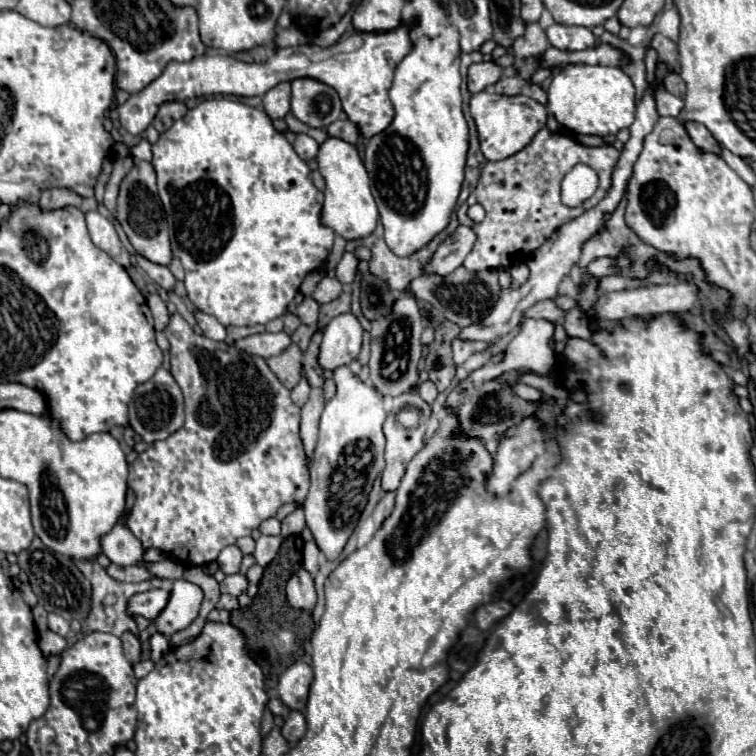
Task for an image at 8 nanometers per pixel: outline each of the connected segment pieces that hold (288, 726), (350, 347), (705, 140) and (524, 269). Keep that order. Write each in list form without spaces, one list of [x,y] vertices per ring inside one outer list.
[[[291,711],[291,715],[285,719],[285,725],[283,725],[281,733],[287,739],[287,743],[291,747],[295,747],[299,743],[299,739],[305,735],[305,717],[303,717],[303,713]]]
[[[351,313],[335,317],[323,331],[319,347],[319,365],[325,371],[335,371],[341,365],[349,365],[361,351],[363,329]]]
[[[685,123],[689,137],[693,139],[693,143],[701,149],[701,151],[713,151],[719,153],[719,145],[717,141],[711,137],[711,133],[701,125],[701,123]]]
[[[517,263],[509,271],[511,271],[511,277],[513,277],[513,287],[519,287],[529,277],[529,267],[525,263]]]

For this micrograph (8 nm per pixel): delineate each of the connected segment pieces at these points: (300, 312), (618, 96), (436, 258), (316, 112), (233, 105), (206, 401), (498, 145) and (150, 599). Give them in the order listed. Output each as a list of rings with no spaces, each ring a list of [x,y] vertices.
[[[305,297],[293,311],[303,325],[315,325],[317,323],[317,315],[319,315],[319,303],[315,303],[315,299]]]
[[[567,65],[553,77],[547,95],[547,109],[555,119],[581,135],[615,135],[629,127],[635,117],[635,87],[629,75],[619,67]]]
[[[459,225],[453,235],[449,235],[445,241],[439,243],[437,251],[433,253],[427,267],[423,269],[425,275],[443,275],[443,277],[451,275],[457,267],[461,267],[463,259],[471,251],[475,243],[473,237],[475,233],[469,227]]]
[[[295,79],[291,83],[291,113],[309,127],[325,129],[341,115],[339,95],[315,79]]]
[[[209,99],[199,103],[197,107],[189,109],[185,117],[181,117],[179,121],[173,123],[171,129],[167,129],[159,141],[153,145],[153,167],[157,171],[157,187],[159,187],[159,199],[163,203],[165,209],[165,217],[169,223],[169,231],[171,231],[171,249],[173,255],[177,255],[183,263],[185,269],[185,289],[187,289],[187,297],[189,301],[217,317],[225,327],[227,325],[265,325],[271,319],[283,317],[287,313],[289,303],[295,299],[299,285],[303,283],[305,275],[319,269],[331,247],[333,247],[333,231],[323,225],[321,215],[323,215],[323,193],[317,191],[317,187],[311,181],[311,171],[307,167],[307,163],[295,153],[295,149],[291,147],[291,143],[273,127],[271,119],[267,117],[265,111],[249,107],[245,103],[239,101],[231,101],[231,99]]]
[[[179,313],[171,315],[169,325],[165,329],[165,337],[171,343],[171,375],[175,377],[175,381],[179,383],[179,387],[185,395],[185,425],[179,431],[175,431],[175,435],[169,435],[167,439],[149,445],[147,451],[139,453],[135,463],[129,467],[129,489],[133,489],[133,493],[135,493],[135,505],[133,505],[131,513],[125,517],[125,527],[141,541],[141,545],[145,549],[155,547],[155,549],[167,553],[169,557],[173,557],[175,561],[179,561],[183,567],[203,567],[203,565],[215,561],[223,547],[233,545],[239,537],[251,535],[251,531],[257,529],[261,525],[261,521],[275,517],[275,513],[281,505],[305,501],[305,495],[309,491],[309,465],[307,465],[307,457],[303,451],[303,443],[299,439],[299,411],[301,409],[291,401],[289,389],[285,389],[281,385],[281,381],[267,367],[263,357],[249,355],[249,353],[237,351],[235,347],[229,347],[229,343],[217,343],[217,341],[197,335]]]
[[[481,91],[471,97],[469,109],[471,109],[471,117],[477,125],[481,151],[487,161],[501,161],[501,159],[515,155],[533,139],[533,135],[541,127],[545,127],[545,121],[547,121],[547,109],[541,103],[537,103],[535,99],[525,97],[525,95],[503,97],[497,93]]]
[[[149,589],[145,593],[133,595],[131,603],[127,603],[127,615],[131,615],[131,617],[141,615],[141,617],[153,621],[167,605],[167,599],[169,599],[167,589]]]

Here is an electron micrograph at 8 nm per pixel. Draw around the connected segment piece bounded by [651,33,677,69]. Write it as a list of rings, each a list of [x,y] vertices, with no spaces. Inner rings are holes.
[[[657,33],[653,37],[653,41],[651,41],[651,47],[657,49],[659,61],[663,61],[669,69],[673,69],[673,65],[677,61],[677,45],[671,39],[667,39],[667,37],[663,37],[663,35]]]

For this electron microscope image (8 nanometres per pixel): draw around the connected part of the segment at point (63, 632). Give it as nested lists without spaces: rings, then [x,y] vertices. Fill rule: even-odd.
[[[49,613],[49,629],[61,637],[69,635],[69,621],[65,621],[61,615]]]

